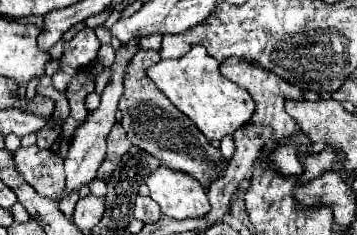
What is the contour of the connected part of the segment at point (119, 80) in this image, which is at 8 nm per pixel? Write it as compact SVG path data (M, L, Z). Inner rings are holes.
M131 41L129 45L123 45L121 51L117 51L117 57L115 57L115 63L113 63L113 75L111 75L111 81L107 83L103 95L101 95L101 105L91 111L87 115L87 119L77 127L75 135L73 135L73 141L71 141L71 149L69 149L69 157L65 159L65 175L67 175L67 181L65 181L65 189L63 189L63 195L69 195L69 193L75 193L79 191L85 183L93 181L95 179L95 173L99 169L99 165L103 163L105 159L105 139L107 139L107 133L111 131L113 123L115 123L115 111L117 111L117 103L121 99L121 93L123 93L123 75L125 75L125 67L129 63L129 59L137 53L137 41Z

